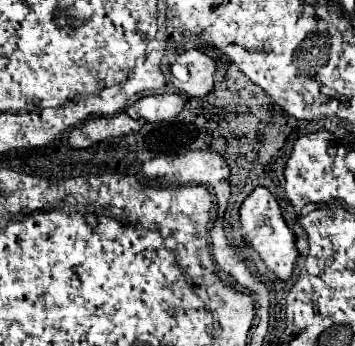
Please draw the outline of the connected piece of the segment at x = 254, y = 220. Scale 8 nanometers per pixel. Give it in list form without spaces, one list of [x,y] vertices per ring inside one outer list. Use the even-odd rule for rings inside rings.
[[[256,187],[242,203],[240,207],[240,233],[244,241],[260,255],[264,265],[278,277],[278,279],[290,279],[294,263],[298,259],[298,249],[294,245],[294,233],[286,227],[282,211],[272,197],[272,193],[264,187]]]

